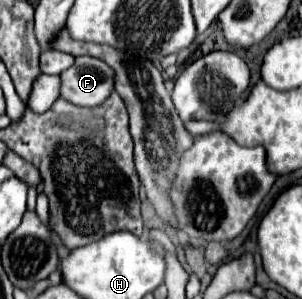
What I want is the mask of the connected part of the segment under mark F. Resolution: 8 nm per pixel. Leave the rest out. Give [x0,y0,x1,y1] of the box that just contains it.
[59,56,115,106]

